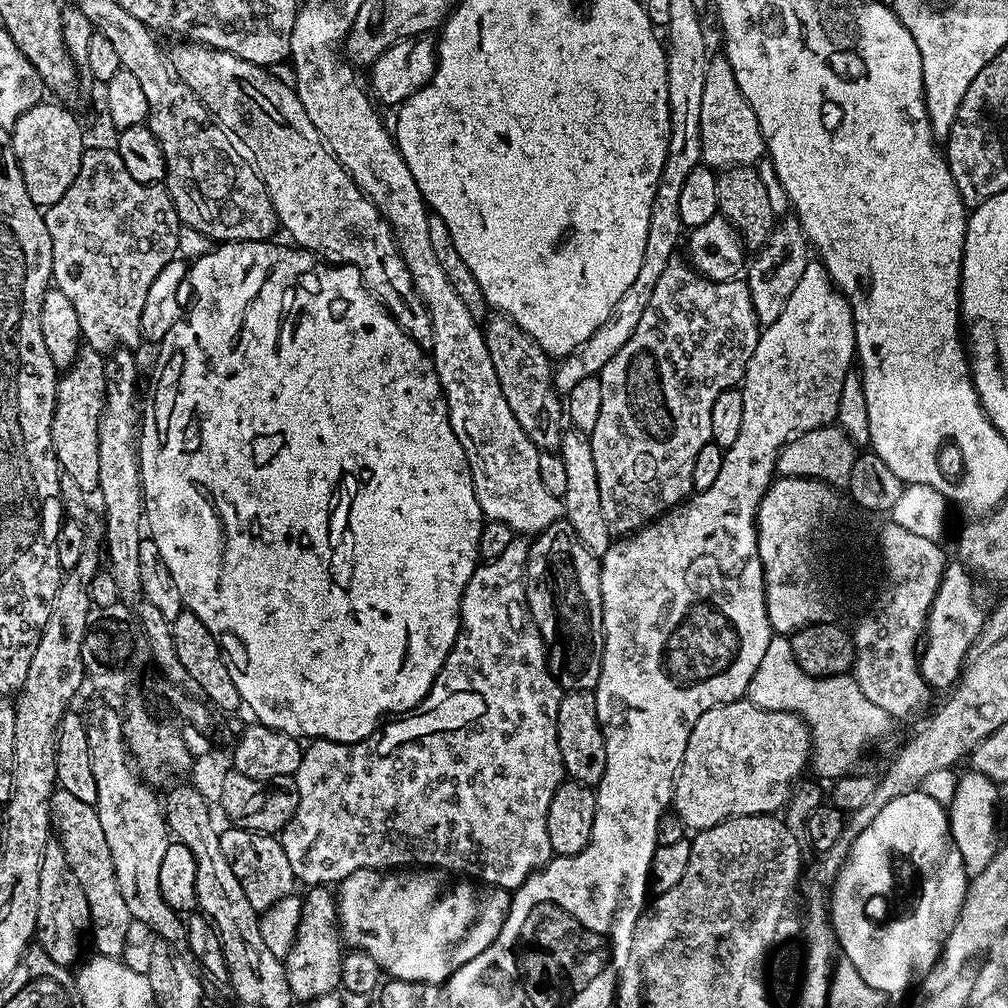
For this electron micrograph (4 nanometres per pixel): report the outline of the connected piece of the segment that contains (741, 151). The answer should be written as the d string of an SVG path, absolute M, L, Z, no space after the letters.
M713 55L706 70L706 87L702 90L701 161L713 170L723 170L759 165L765 156L766 145L758 118L742 94L734 70L723 55Z

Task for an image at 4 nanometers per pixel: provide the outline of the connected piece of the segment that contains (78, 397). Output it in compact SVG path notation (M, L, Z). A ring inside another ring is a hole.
M81 347L72 367L59 377L56 385L56 409L52 419L52 445L61 473L70 474L87 494L98 489L98 448L100 420L104 416L104 399L108 393L106 360L93 348Z

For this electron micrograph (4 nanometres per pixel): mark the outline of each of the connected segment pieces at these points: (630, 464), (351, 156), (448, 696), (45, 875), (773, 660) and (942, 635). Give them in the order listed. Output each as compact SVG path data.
M673 258L662 270L662 278L658 278L658 286L654 286L654 294L650 294L650 306L642 313L638 326L634 326L634 334L630 334L630 342L606 362L600 371L602 386L602 410L598 410L598 422L590 433L594 450L594 466L598 470L598 494L602 494L602 515L606 517L606 526L614 534L631 534L649 524L657 516L663 516L669 510L687 501L693 495L692 475L694 474L694 458L698 458L698 450L706 446L712 439L710 434L710 410L714 410L714 402L722 390L737 387L743 381L750 358L760 341L762 325L754 314L754 304L750 298L750 290L743 279L714 281L701 276L691 263L683 259Z
M296 56L296 80L294 87L296 97L302 102L306 114L310 114L310 122L319 130L328 145L329 152L336 161L352 175L352 181L360 187L367 200L374 205L392 228L396 245L408 272L412 276L412 287L426 306L432 319L432 339L430 355L432 365L440 379L444 390L444 398L448 402L448 421L454 430L456 440L462 442L462 450L466 450L466 458L470 462L470 474L474 482L474 494L478 498L478 506L489 521L497 520L510 525L516 534L539 534L551 524L564 516L564 501L561 497L550 494L538 474L538 458L541 449L518 426L518 418L514 418L514 410L510 410L510 402L506 402L506 394L502 394L502 386L498 386L498 378L494 374L494 362L490 362L490 350L484 341L484 329L466 310L466 302L458 298L454 286L450 286L446 274L430 243L430 226L428 218L430 209L424 203L422 190L418 190L418 182L414 182L414 174L410 174L410 166L402 158L400 148L396 144L393 133L380 121L376 113L377 105L373 97L360 85L356 77L357 69L349 64L347 59L316 60L307 56Z
M515 538L498 558L477 563L462 594L460 633L456 635L454 646L442 670L436 675L427 698L411 714L389 719L383 727L356 744L313 740L304 748L304 757L294 777L294 787L298 790L298 810L278 836L280 845L286 850L286 858L290 858L290 870L294 870L301 885L336 886L341 880L363 868L396 870L401 866L431 866L475 878L488 886L515 890L521 888L533 872L540 871L552 859L554 853L550 846L550 834L546 834L546 814L550 810L550 798L554 798L554 790L558 790L558 786L566 779L556 729L562 689L548 668L544 639L540 637L528 609L526 577L529 547L527 539Z
M49 843L42 858L42 870L38 882L38 944L55 964L72 966L81 959L80 943L89 935L92 915L86 902L86 894L68 864L68 858L59 843Z
M784 634L773 635L770 646L766 646L766 654L762 662L758 662L754 678L750 678L746 698L759 708L795 712L804 720L812 734L811 771L825 776L828 782L849 775L855 769L852 767L859 762L860 755L890 724L890 717L884 713L882 706L874 706L874 702L858 690L858 682L851 675L819 677L806 674L794 658L791 639Z
M954 560L954 563L951 561L945 567L940 589L928 611L926 635L922 640L918 663L922 678L927 681L929 689L948 690L955 685L962 674L962 665L972 652L976 635L984 625L986 612L985 609L980 609L980 604L976 601L976 592L972 589L971 579L973 580L973 577L969 569L964 567L961 561Z

